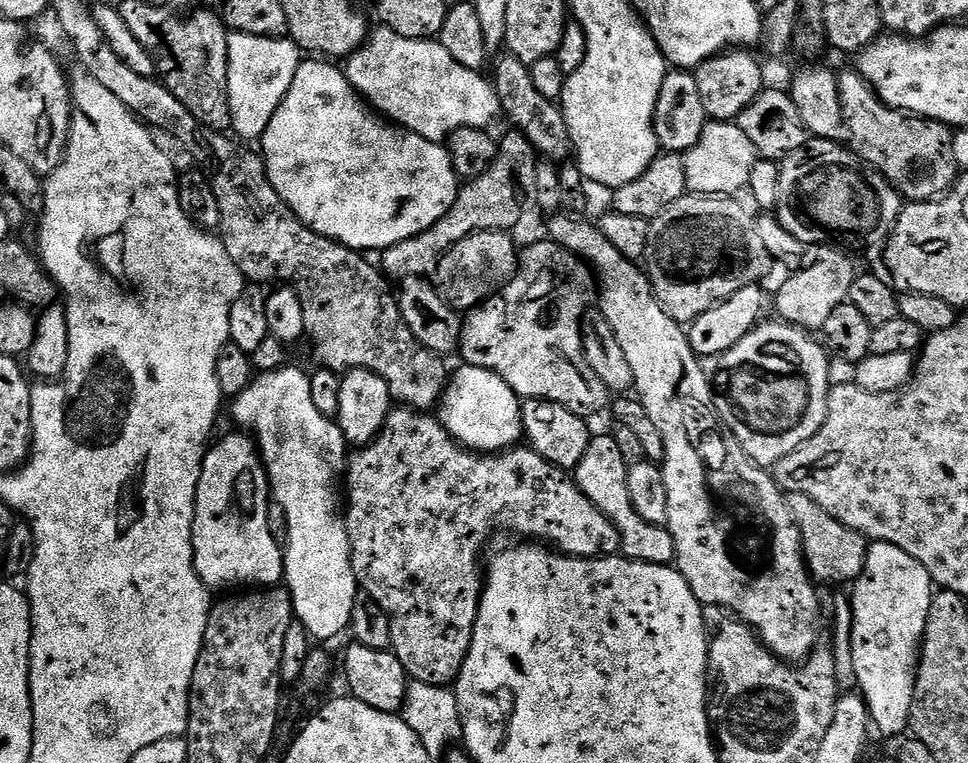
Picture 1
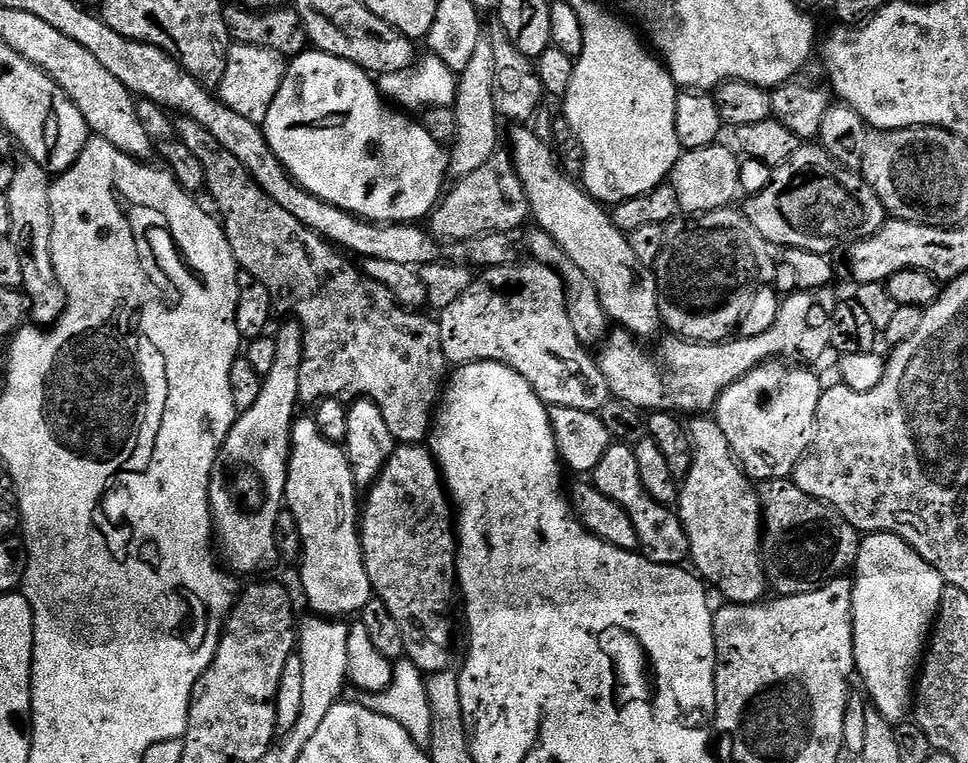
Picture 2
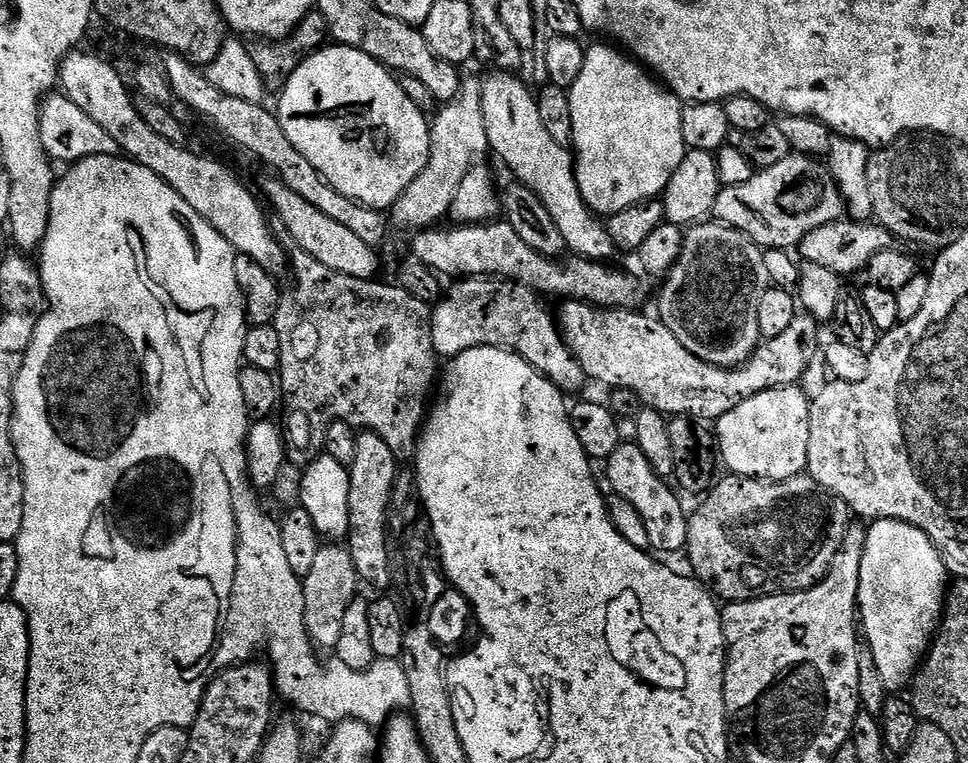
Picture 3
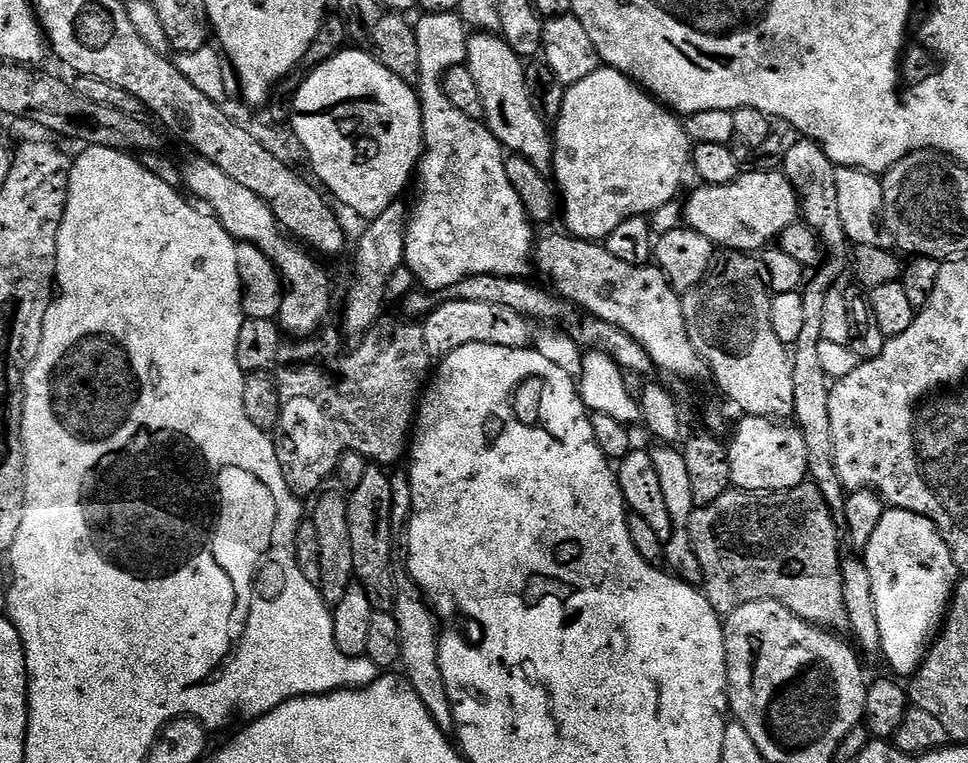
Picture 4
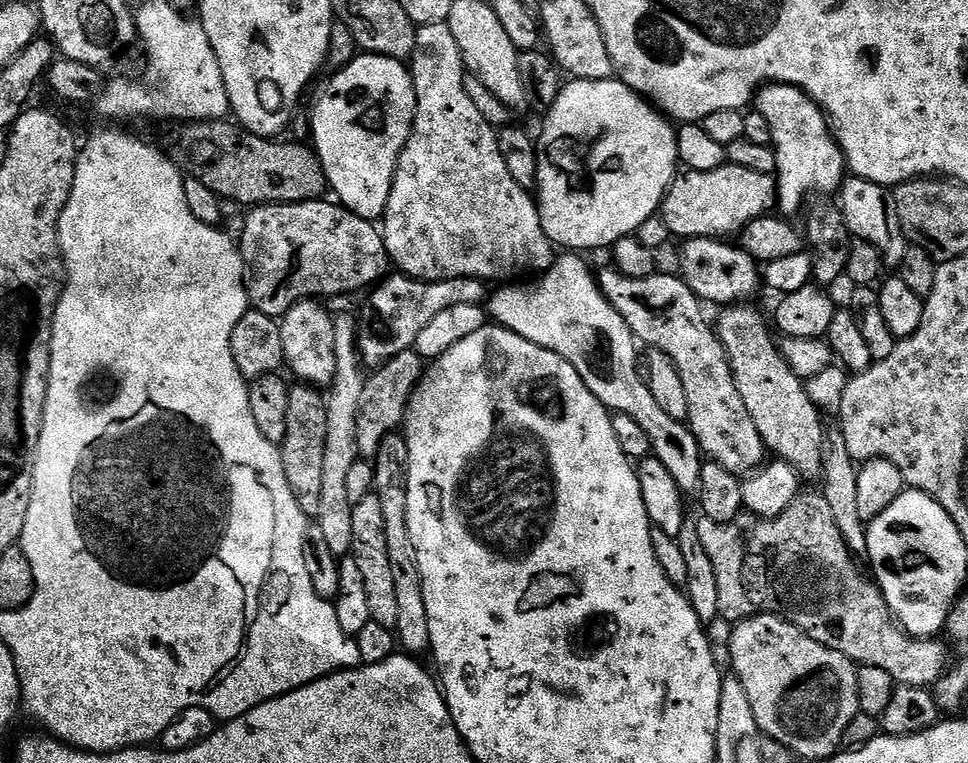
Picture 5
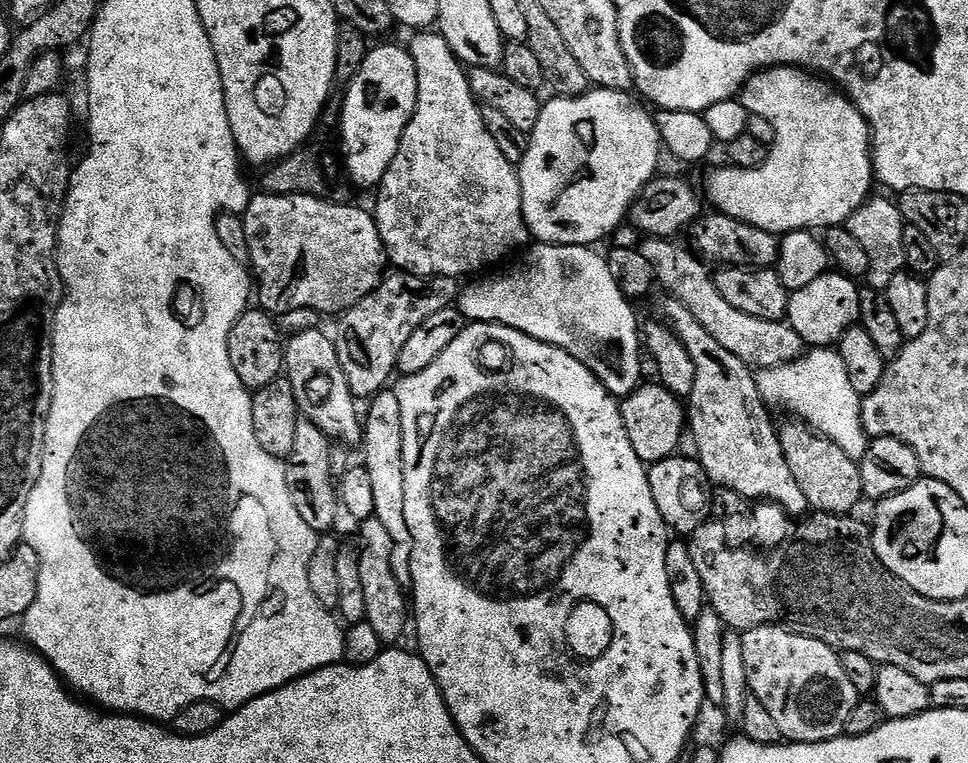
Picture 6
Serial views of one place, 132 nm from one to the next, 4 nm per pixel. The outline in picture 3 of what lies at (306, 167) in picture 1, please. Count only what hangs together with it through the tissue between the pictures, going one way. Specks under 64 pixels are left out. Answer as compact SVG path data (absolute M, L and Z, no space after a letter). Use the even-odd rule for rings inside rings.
M333 43L307 56L298 70L290 74L286 86L278 93L278 100L280 105L275 105L274 111L294 150L310 162L312 169L331 188L367 208L391 209L402 190L406 190L426 166L430 154L429 117L402 94L399 79L362 50Z

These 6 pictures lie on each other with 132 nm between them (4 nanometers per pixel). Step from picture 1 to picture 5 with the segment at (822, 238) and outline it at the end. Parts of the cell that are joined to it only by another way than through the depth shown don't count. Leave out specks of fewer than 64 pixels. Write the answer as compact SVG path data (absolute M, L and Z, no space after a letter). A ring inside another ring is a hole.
M725 162L720 168L706 170L705 172L681 171L664 195L664 203L661 204L658 215L661 220L666 222L668 231L673 237L710 236L713 238L728 238L731 232L743 233L744 227L750 222L771 213L776 203L776 181L772 176L754 174L754 170L746 170L746 166Z

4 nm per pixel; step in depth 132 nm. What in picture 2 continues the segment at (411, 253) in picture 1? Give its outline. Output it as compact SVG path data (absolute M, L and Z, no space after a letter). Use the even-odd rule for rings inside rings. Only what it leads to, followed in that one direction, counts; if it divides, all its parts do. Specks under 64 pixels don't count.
M497 150L489 160L482 162L482 166L478 166L478 170L459 177L455 183L453 188L451 185L443 193L442 199L430 213L430 231L437 241L467 242L475 236L485 236L491 232L512 234L515 228L525 227L524 219L527 221L530 216L526 190L507 151Z

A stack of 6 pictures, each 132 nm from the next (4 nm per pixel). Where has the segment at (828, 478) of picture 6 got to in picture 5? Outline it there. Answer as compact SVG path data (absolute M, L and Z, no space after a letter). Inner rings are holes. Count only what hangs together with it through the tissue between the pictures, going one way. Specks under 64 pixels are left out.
M737 302L725 307L724 312L717 320L714 320L716 336L719 338L732 367L732 373L736 376L738 394L742 394L742 402L746 402L746 410L750 410L750 418L754 418L754 426L758 426L758 434L762 434L762 442L765 449L775 459L785 460L796 471L797 476L819 477L824 470L824 446L826 443L826 427L820 422L821 409L810 398L805 381L790 370L790 366L780 355L780 345L773 329L764 325L764 316L748 302Z

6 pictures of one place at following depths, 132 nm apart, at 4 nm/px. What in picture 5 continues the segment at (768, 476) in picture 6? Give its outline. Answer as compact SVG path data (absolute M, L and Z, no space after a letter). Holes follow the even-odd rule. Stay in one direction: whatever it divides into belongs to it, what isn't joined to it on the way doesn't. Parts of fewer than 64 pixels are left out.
M608 266L604 273L599 273L598 283L610 306L618 310L618 314L622 316L626 326L630 326L637 341L641 345L662 350L674 362L674 366L678 366L678 375L682 378L682 386L686 390L686 403L690 406L686 423L700 443L701 453L711 463L722 466L739 477L751 474L761 467L766 460L762 434L758 434L758 426L754 426L754 418L750 418L750 410L746 410L746 402L742 402L742 394L738 394L736 376L732 373L728 355L716 336L715 327L704 317L705 305L692 293L690 286L686 286L683 278L676 274L626 278L616 271L615 267Z

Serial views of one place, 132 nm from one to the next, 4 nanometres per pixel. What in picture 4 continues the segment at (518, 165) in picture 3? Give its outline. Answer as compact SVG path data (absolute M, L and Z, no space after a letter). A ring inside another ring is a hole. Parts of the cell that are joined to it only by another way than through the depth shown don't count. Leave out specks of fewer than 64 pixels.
M476 32L468 38L466 63L470 74L474 74L478 94L482 94L484 120L494 138L498 138L509 153L526 157L542 173L551 173L554 136L549 125L538 116L536 104L531 100L530 90L527 89L526 64L522 57L510 50L503 36Z

